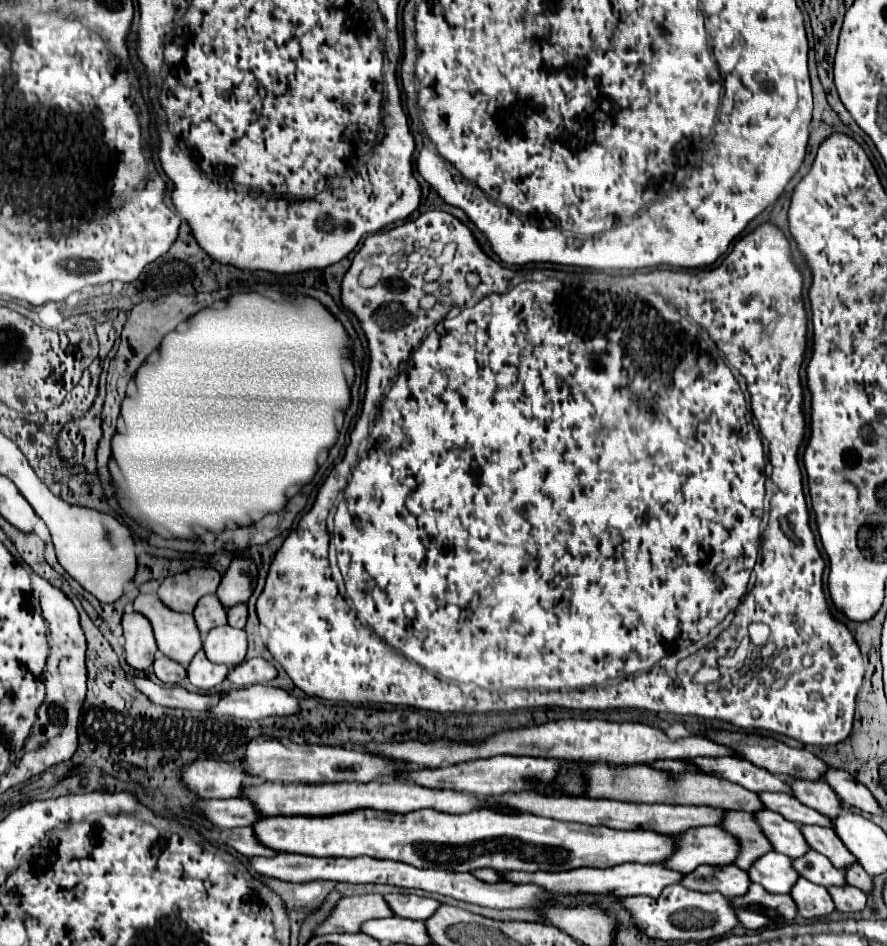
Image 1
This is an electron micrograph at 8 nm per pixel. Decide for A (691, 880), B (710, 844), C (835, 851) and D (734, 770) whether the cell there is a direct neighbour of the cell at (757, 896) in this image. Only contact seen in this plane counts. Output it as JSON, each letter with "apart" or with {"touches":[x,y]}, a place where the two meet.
{"A":{"touches":[744,894]},"B":"apart","C":"apart","D":"apart"}

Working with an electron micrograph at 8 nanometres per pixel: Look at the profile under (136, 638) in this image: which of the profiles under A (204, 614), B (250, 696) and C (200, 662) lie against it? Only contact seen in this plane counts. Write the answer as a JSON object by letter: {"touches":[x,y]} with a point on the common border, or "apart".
{"A":"apart","B":"apart","C":"apart"}

